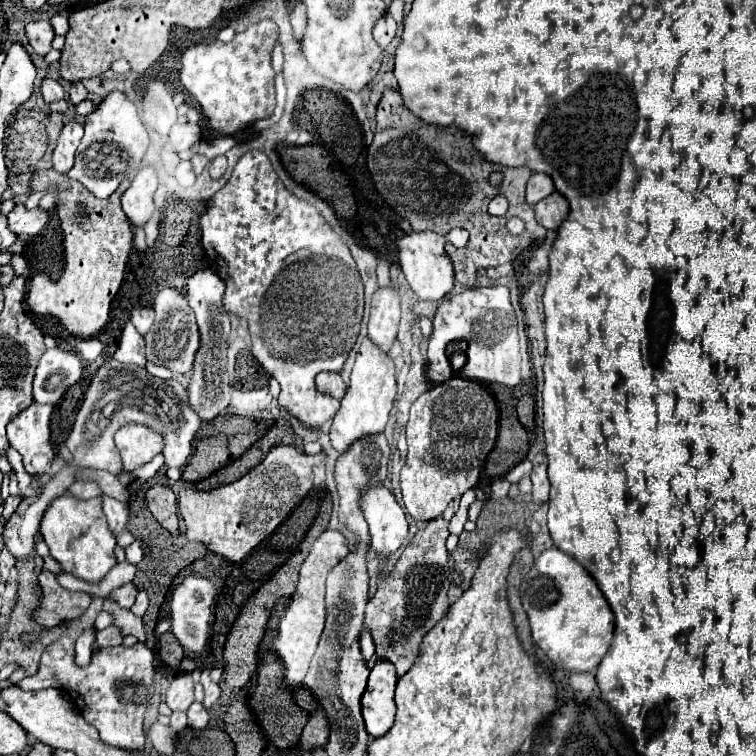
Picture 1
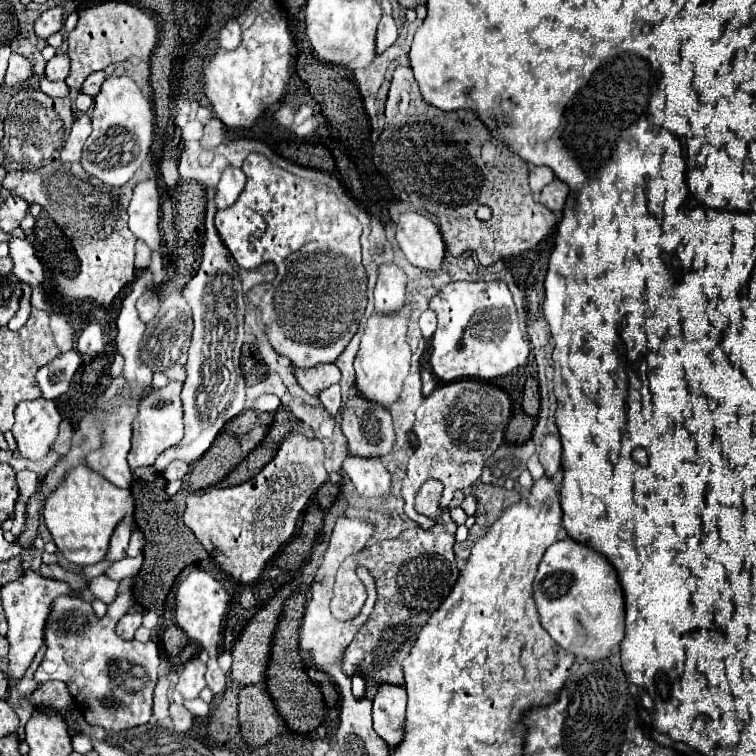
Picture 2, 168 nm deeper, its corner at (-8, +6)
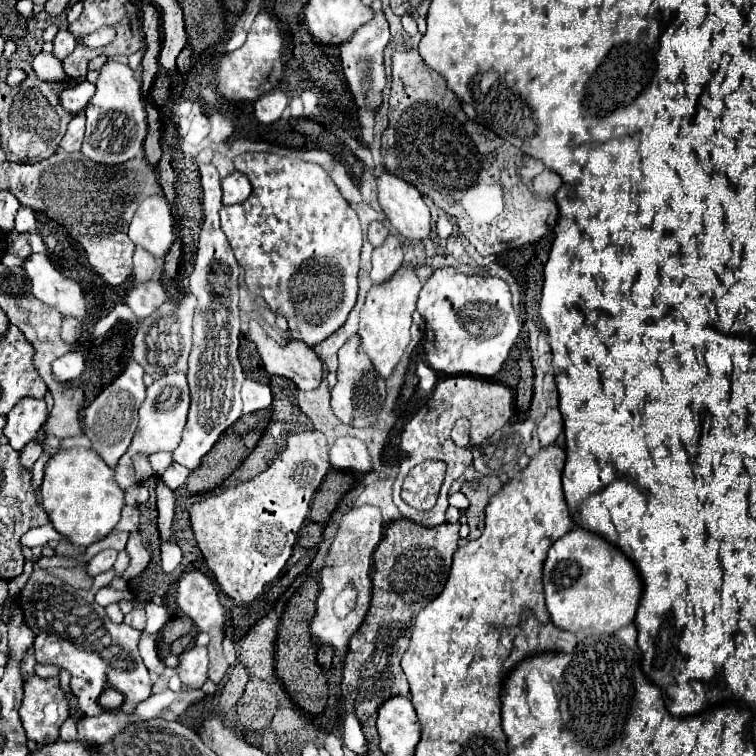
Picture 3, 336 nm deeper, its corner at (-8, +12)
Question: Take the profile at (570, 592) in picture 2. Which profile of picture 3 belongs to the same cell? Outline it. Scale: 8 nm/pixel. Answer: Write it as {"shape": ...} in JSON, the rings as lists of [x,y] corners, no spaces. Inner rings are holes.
{"shape":[[[576,528],[558,538],[544,560],[544,594],[546,608],[556,628],[602,636],[614,634],[632,624],[640,602],[642,584],[634,564],[604,538]]]}

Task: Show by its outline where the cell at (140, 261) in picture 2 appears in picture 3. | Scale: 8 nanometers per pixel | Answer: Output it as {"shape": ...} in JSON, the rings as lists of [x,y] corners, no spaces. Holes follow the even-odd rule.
{"shape":[[[136,248],[134,250],[134,278],[138,282],[146,282],[152,278],[152,274],[158,268],[158,260],[154,256],[150,256],[150,252],[146,252],[144,248]]]}

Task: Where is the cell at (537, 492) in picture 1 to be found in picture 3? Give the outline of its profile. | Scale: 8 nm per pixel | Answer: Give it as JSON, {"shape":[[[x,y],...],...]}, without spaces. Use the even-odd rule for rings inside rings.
{"shape":[[[548,408],[546,416],[538,422],[536,434],[540,438],[540,446],[548,448],[552,444],[556,444],[558,436],[564,432],[564,422],[562,422],[562,414],[558,408]]]}

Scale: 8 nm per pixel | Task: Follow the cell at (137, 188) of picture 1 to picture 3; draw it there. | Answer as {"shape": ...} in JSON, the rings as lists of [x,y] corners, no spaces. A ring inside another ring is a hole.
{"shape":[[[154,194],[142,200],[130,222],[128,236],[134,244],[146,248],[156,258],[164,258],[174,240],[174,234],[170,208],[162,194]]]}

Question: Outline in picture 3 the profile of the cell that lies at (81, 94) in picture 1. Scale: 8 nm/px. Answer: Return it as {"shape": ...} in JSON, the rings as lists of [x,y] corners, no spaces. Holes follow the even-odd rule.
{"shape":[[[98,56],[98,58],[94,58],[90,64],[88,64],[88,78],[86,80],[90,80],[92,84],[96,82],[96,78],[98,78],[98,74],[100,74],[100,70],[102,70],[102,66],[106,64],[106,56]]]}

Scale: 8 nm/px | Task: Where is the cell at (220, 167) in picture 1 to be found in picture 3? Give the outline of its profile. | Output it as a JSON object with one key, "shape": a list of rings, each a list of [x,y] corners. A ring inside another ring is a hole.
{"shape":[[[234,170],[230,176],[226,176],[222,180],[222,192],[224,192],[224,198],[222,198],[224,204],[238,204],[250,196],[252,186],[250,186],[248,178],[242,176],[242,172]]]}

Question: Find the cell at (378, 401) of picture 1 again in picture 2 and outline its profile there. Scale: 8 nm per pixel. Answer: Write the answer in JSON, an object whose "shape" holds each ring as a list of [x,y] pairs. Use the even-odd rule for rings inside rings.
{"shape":[[[402,306],[402,310],[392,314],[374,312],[364,328],[360,350],[354,360],[356,368],[356,386],[360,394],[372,402],[378,402],[382,406],[392,406],[398,400],[398,394],[402,390],[402,382],[410,370],[410,346],[406,342],[406,328],[410,318],[410,306]]]}

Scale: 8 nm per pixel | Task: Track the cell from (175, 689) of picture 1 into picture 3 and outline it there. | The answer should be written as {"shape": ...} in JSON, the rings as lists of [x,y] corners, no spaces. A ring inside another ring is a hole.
{"shape":[[[190,648],[184,654],[180,654],[178,664],[178,676],[182,684],[190,688],[202,688],[202,684],[208,680],[208,654],[206,648]]]}

